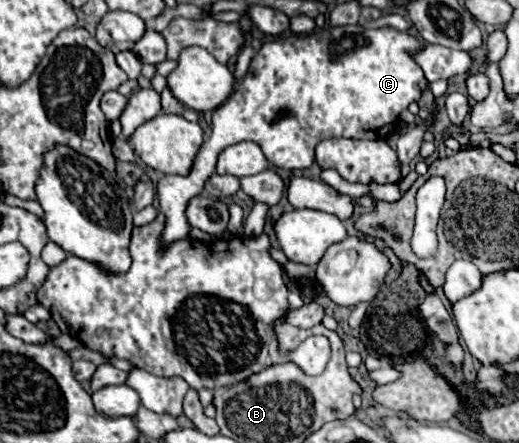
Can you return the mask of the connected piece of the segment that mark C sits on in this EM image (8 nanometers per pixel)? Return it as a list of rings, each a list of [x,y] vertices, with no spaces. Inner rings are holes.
[[[345,25],[329,29],[317,29],[307,37],[283,35],[275,41],[263,43],[263,47],[253,55],[245,79],[237,91],[221,103],[213,113],[213,133],[203,143],[201,151],[195,157],[193,169],[187,177],[181,175],[163,175],[157,183],[159,209],[165,215],[165,227],[159,237],[159,245],[165,247],[173,241],[189,237],[189,223],[185,217],[187,203],[203,191],[205,181],[215,173],[215,163],[219,153],[239,141],[255,141],[261,145],[269,163],[281,169],[307,169],[315,161],[315,147],[321,139],[329,137],[353,137],[353,139],[381,139],[389,137],[403,109],[409,103],[419,101],[421,91],[429,81],[425,79],[423,69],[415,63],[415,53],[423,51],[425,43],[417,41],[409,33],[401,33],[393,27],[363,29],[359,25]]]

